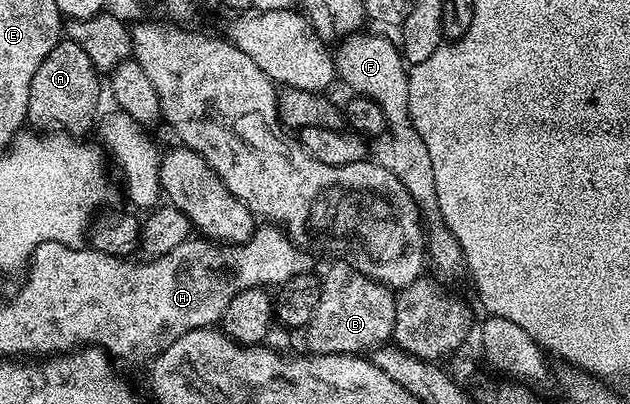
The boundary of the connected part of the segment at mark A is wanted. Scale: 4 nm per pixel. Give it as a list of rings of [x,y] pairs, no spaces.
[[[60,38],[59,43],[49,49],[49,57],[37,65],[37,73],[33,73],[27,123],[35,129],[62,129],[68,135],[86,136],[83,134],[90,127],[92,130],[100,110],[99,78],[100,72],[85,50],[71,39]]]

